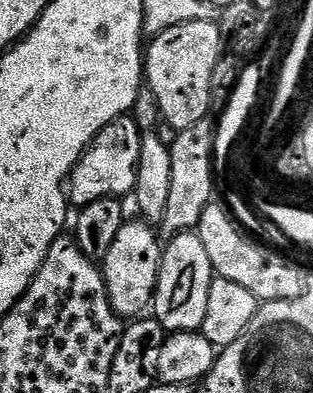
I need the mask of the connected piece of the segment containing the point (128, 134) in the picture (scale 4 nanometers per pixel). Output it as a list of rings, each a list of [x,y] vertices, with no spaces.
[[[127,114],[116,118],[108,126],[104,126],[100,134],[96,134],[96,138],[86,147],[86,153],[74,167],[68,181],[68,200],[75,209],[109,196],[121,198],[133,193],[140,166],[142,133],[138,121],[133,115]]]

